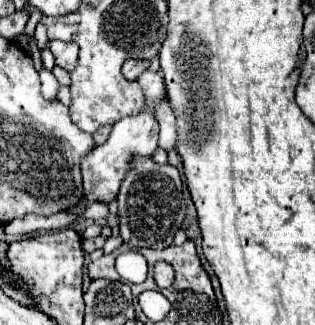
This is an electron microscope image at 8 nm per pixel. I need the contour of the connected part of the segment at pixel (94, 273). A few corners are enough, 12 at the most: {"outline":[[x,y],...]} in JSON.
{"outline":[[122,245],[88,265],[90,279],[112,279],[114,259],[130,247]]}

